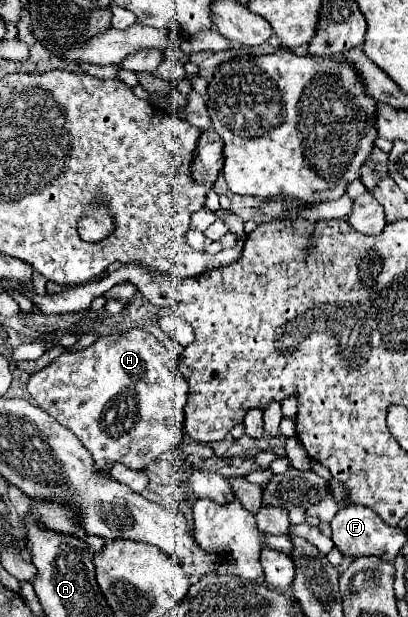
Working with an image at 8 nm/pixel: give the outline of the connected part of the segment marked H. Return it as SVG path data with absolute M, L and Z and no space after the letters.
M144 329L106 335L82 351L60 355L50 365L30 375L28 391L38 407L52 415L60 425L68 427L84 443L102 471L108 471L114 461L140 471L152 459L174 449L176 443L182 441L188 383L180 375L178 359L170 351L164 351L156 337Z

